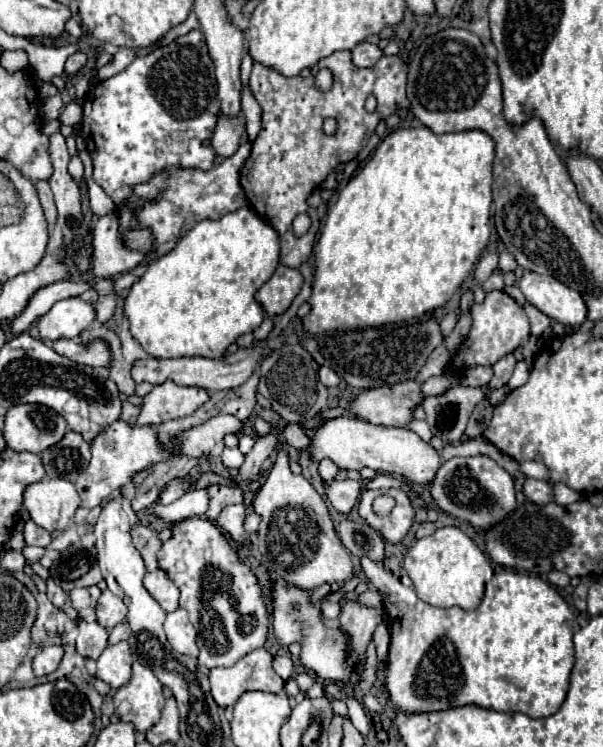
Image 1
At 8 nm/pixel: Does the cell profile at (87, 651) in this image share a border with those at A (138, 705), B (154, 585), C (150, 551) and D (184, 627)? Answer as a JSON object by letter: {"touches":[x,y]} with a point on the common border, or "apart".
{"A":"apart","B":"apart","C":"apart","D":"apart"}

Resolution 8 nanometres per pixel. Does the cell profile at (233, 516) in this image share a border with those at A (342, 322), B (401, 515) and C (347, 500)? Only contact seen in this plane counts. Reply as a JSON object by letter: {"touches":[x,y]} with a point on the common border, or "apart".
{"A":"apart","B":"apart","C":"apart"}

